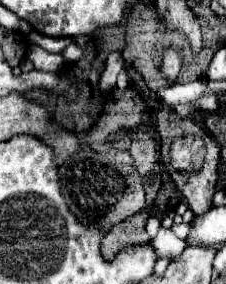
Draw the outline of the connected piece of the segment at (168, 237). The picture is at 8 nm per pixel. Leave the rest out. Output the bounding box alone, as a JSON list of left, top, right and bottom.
[151,229,185,261]

